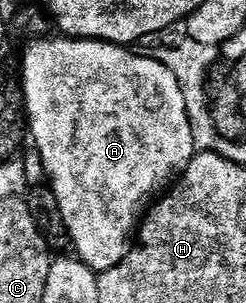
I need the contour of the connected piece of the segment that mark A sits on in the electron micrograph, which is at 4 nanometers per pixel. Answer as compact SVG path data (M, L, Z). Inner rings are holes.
M63 35L29 41L32 42L24 49L24 58L20 61L20 78L18 78L20 92L24 95L26 125L30 130L31 140L32 137L36 140L40 161L44 164L49 179L52 180L49 181L50 187L58 199L58 207L62 207L62 219L65 227L68 228L71 248L75 256L85 261L99 275L110 271L110 267L122 263L122 259L134 244L134 230L137 228L138 219L143 218L153 198L183 174L184 168L191 163L198 152L192 134L192 124L186 115L186 99L182 95L182 87L178 87L178 79L174 79L174 71L170 71L170 67L166 67L161 61L155 61L150 55L141 55L131 48L112 45L108 41L85 41Z

